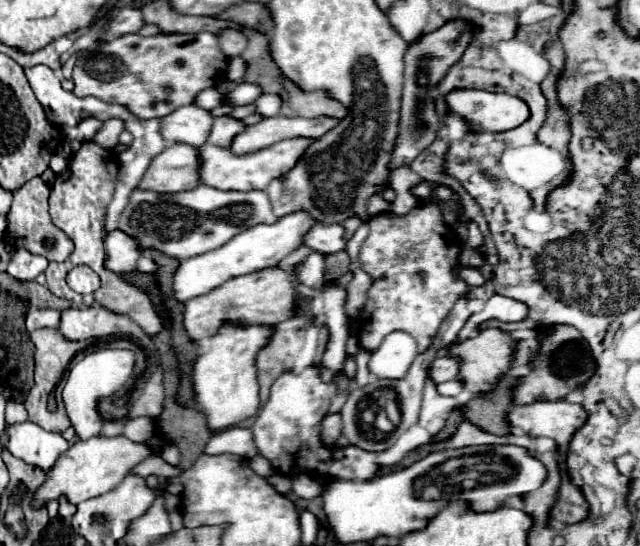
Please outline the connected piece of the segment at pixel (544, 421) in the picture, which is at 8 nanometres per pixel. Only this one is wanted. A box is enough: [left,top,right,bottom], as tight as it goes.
[508,399,588,457]

